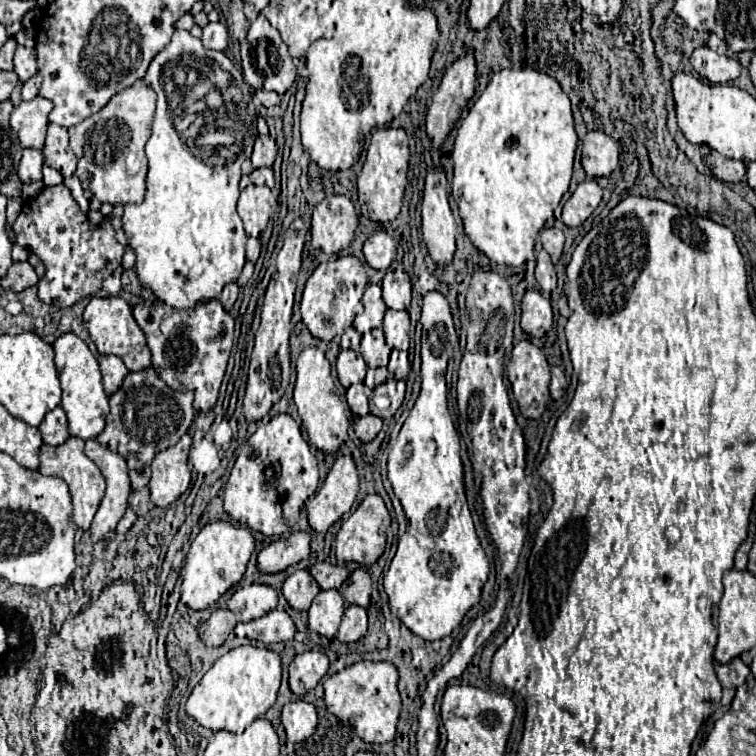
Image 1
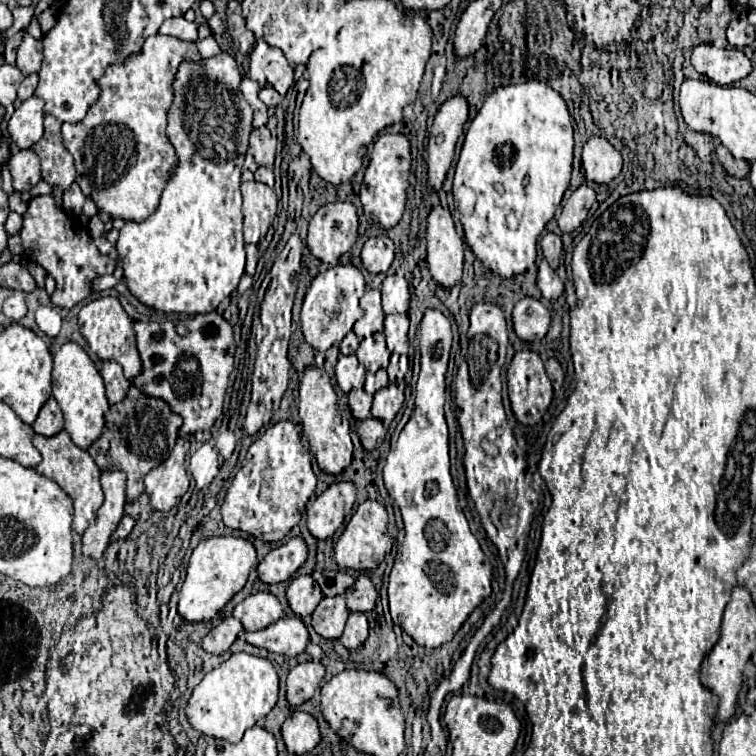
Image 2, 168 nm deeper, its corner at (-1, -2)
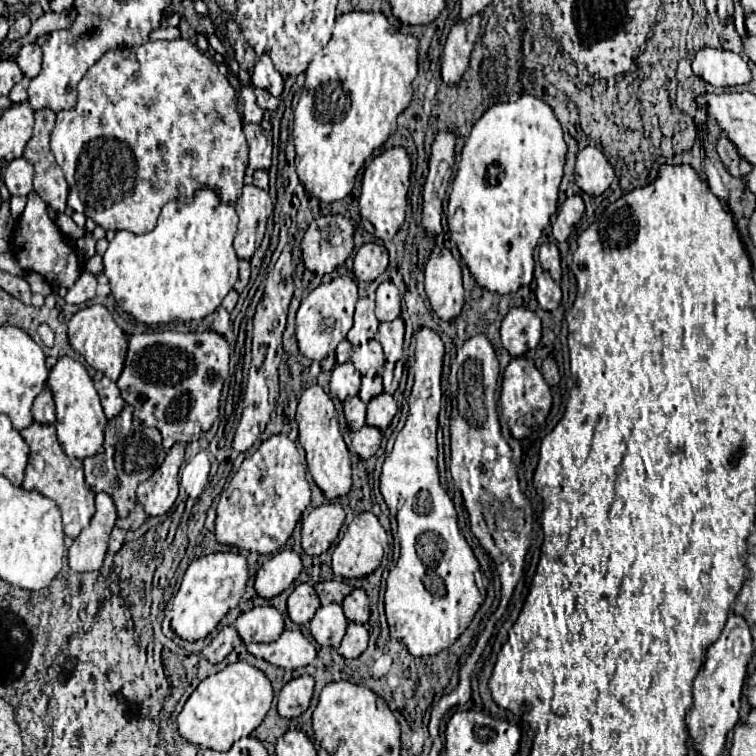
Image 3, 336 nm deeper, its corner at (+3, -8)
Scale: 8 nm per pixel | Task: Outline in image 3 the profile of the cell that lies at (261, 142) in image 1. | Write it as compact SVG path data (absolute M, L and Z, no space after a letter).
M259 124L243 126L247 144L249 144L249 166L253 170L269 170L271 166L271 142L267 140L263 128Z

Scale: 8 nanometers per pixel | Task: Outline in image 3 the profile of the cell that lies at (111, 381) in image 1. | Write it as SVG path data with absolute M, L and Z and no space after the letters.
M103 376L101 380L97 380L95 388L97 388L99 396L101 396L101 406L105 410L105 416L107 418L117 416L123 410L123 406L125 406L125 400L121 398L121 392L119 392L117 384L111 382L107 376Z

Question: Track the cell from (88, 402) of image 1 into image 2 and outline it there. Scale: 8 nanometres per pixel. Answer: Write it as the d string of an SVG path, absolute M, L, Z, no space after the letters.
M73 340L65 342L55 352L53 362L53 398L63 410L65 416L65 430L71 434L73 442L79 448L89 448L103 432L105 415L110 410L110 404L105 396L105 384L95 368L93 360L87 356L87 352Z

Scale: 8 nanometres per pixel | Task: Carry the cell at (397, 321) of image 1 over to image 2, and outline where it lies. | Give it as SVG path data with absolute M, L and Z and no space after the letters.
M407 314L385 316L385 336L387 336L387 348L389 348L389 352L393 352L393 354L405 354L409 350L407 330L409 330L409 318L407 318Z

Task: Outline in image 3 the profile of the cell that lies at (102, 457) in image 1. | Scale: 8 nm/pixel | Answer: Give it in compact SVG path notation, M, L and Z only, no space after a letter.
M99 492L95 496L95 508L97 512L91 518L91 524L73 540L67 552L67 562L73 572L91 572L103 566L107 540L115 526L117 512L111 496L105 492Z

